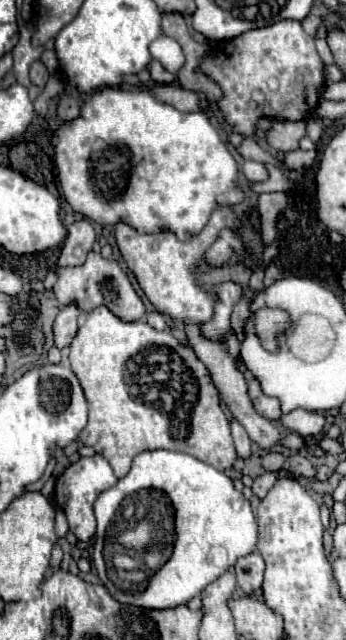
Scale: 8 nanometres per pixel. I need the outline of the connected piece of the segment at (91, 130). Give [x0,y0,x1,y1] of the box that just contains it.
[54,90,244,242]

